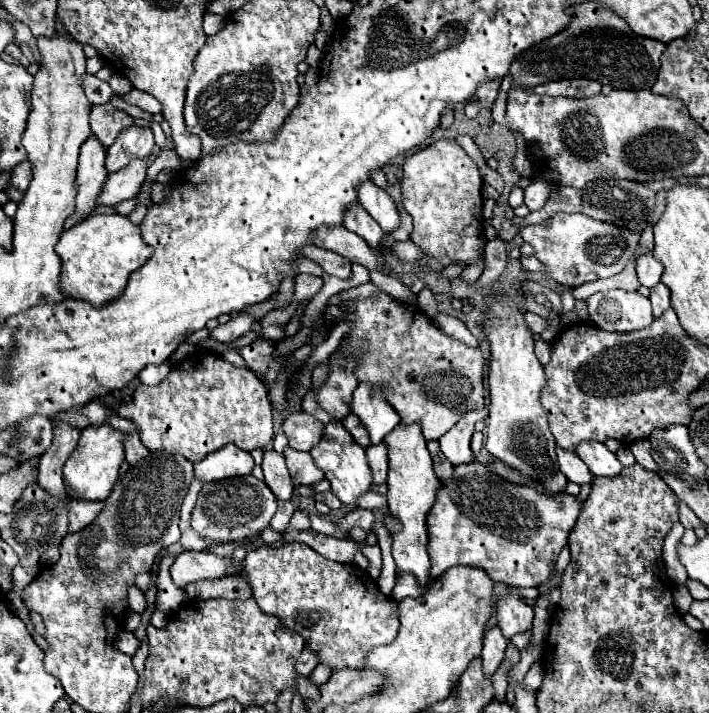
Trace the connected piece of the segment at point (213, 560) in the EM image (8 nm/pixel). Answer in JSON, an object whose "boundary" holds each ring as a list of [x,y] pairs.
{"boundary":[[[183,551],[177,555],[175,563],[171,565],[171,577],[177,587],[185,587],[187,583],[199,579],[217,579],[225,575],[237,575],[241,571],[241,563],[231,563],[229,557],[217,557],[205,551]]]}

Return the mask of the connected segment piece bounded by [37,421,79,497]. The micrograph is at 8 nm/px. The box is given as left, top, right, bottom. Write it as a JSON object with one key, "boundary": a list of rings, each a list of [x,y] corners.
{"boundary":[[[53,421],[53,443],[51,447],[41,455],[37,471],[39,471],[39,479],[37,483],[57,495],[57,497],[65,497],[65,485],[63,485],[63,465],[69,459],[69,455],[73,453],[75,445],[79,439],[79,429],[65,423],[65,421]]]}

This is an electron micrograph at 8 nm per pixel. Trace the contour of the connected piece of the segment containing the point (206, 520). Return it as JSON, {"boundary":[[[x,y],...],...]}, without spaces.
{"boundary":[[[253,475],[231,477],[221,481],[205,483],[197,495],[195,509],[191,513],[191,527],[203,539],[211,541],[239,541],[251,539],[261,533],[261,529],[269,527],[271,517],[277,511],[277,499],[271,489]]]}

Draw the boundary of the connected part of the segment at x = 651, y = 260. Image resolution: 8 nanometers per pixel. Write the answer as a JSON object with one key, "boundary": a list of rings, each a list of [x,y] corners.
{"boundary":[[[643,255],[637,259],[637,277],[645,287],[653,287],[659,283],[663,273],[663,265],[653,255]]]}

